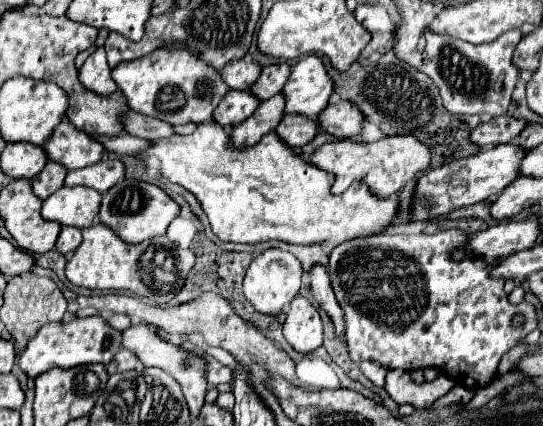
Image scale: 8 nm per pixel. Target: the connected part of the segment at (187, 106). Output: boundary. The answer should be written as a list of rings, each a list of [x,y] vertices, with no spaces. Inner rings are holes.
[[[158,48],[140,60],[120,62],[112,68],[112,78],[126,94],[134,112],[154,116],[170,124],[212,120],[220,100],[228,94],[222,74],[186,48]]]

